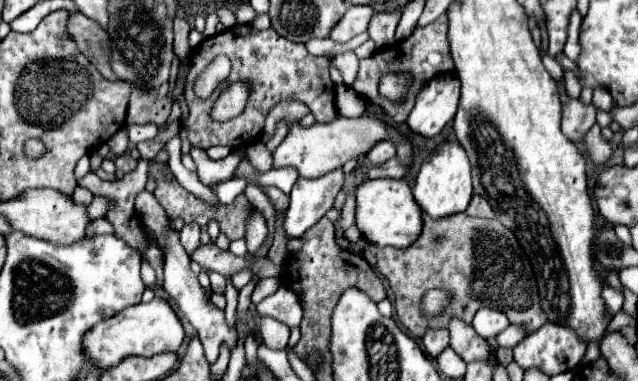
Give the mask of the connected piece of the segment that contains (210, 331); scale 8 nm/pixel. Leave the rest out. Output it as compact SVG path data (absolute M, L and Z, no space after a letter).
M171 227L165 229L163 233L165 237L165 247L163 249L163 261L165 261L165 281L163 281L163 289L177 301L181 313L185 313L185 317L191 321L191 325L197 329L197 337L201 339L203 343L203 349L205 349L205 355L207 355L207 361L209 363L215 363L219 356L219 347L221 343L227 343L229 349L233 349L235 345L235 339L237 339L237 333L235 329L229 329L227 323L225 323L225 315L223 311L219 311L213 303L207 303L205 301L205 295L203 295L203 289L197 281L197 275L191 273L189 269L189 255L183 251L181 243L179 243L179 233Z

